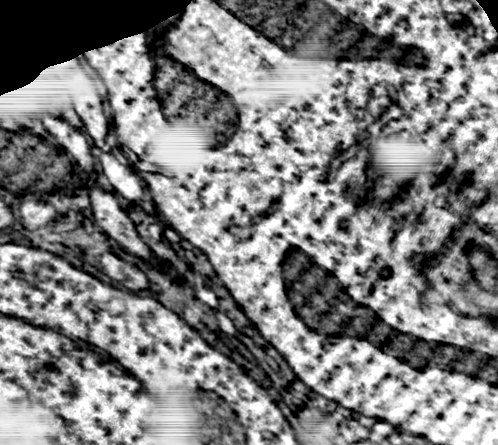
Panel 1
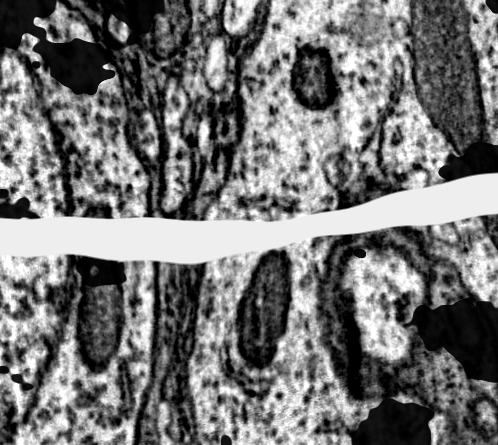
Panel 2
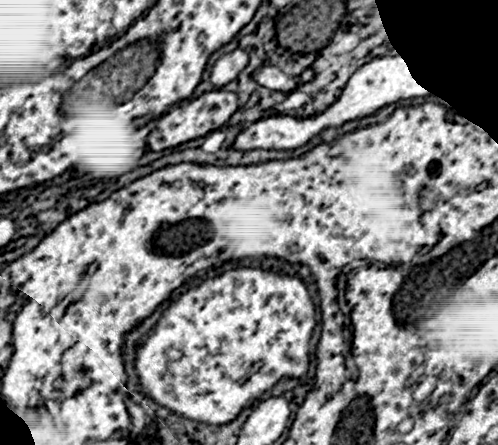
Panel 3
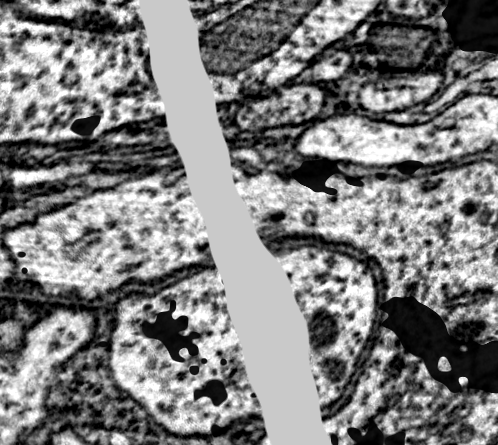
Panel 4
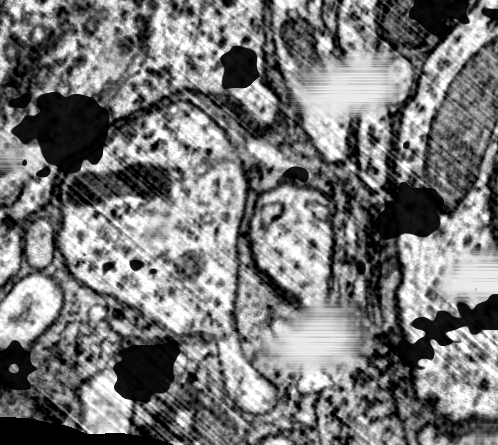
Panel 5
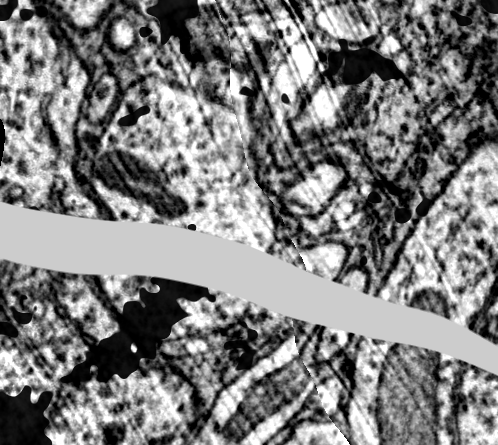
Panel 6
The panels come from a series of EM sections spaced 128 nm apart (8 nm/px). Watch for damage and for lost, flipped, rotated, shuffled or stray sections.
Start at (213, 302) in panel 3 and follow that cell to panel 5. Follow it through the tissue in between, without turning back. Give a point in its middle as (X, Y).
(151, 219)

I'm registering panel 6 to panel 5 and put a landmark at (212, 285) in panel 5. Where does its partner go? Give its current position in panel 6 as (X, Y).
(264, 98)

